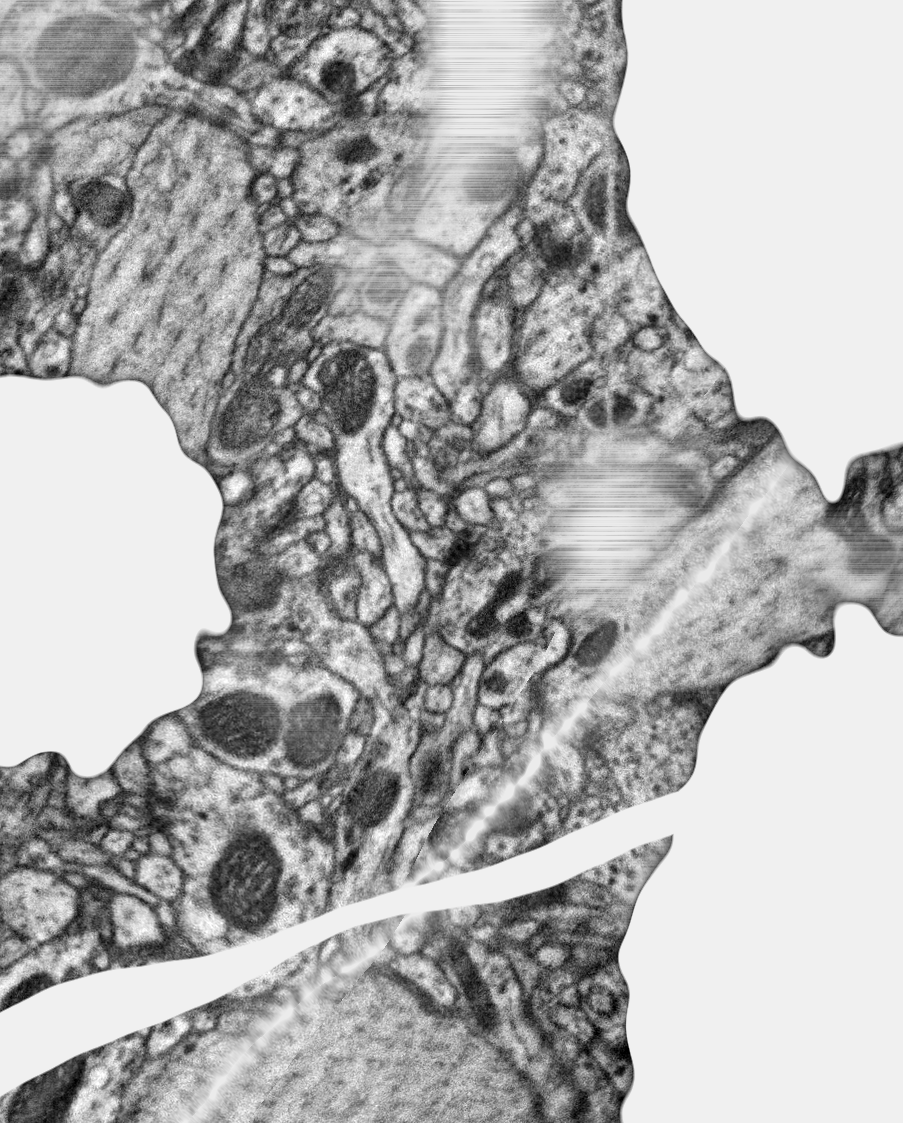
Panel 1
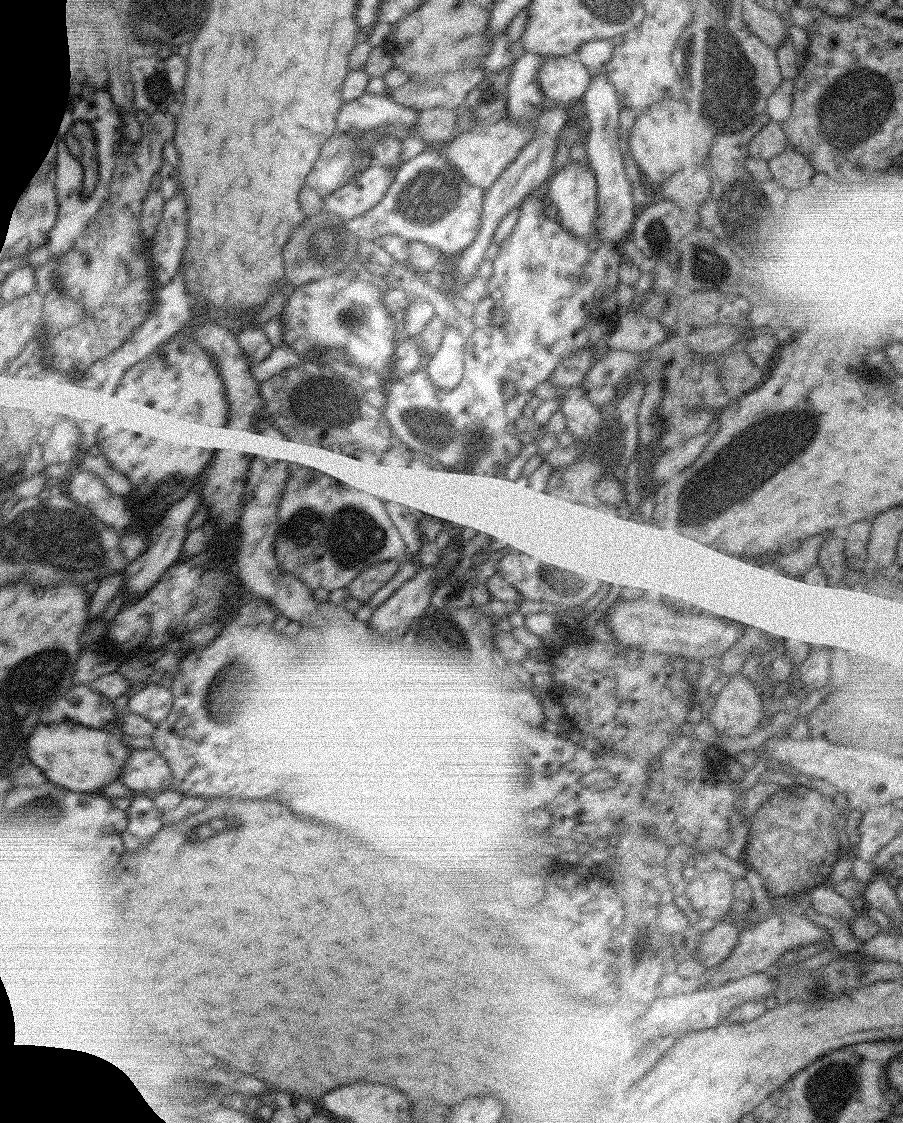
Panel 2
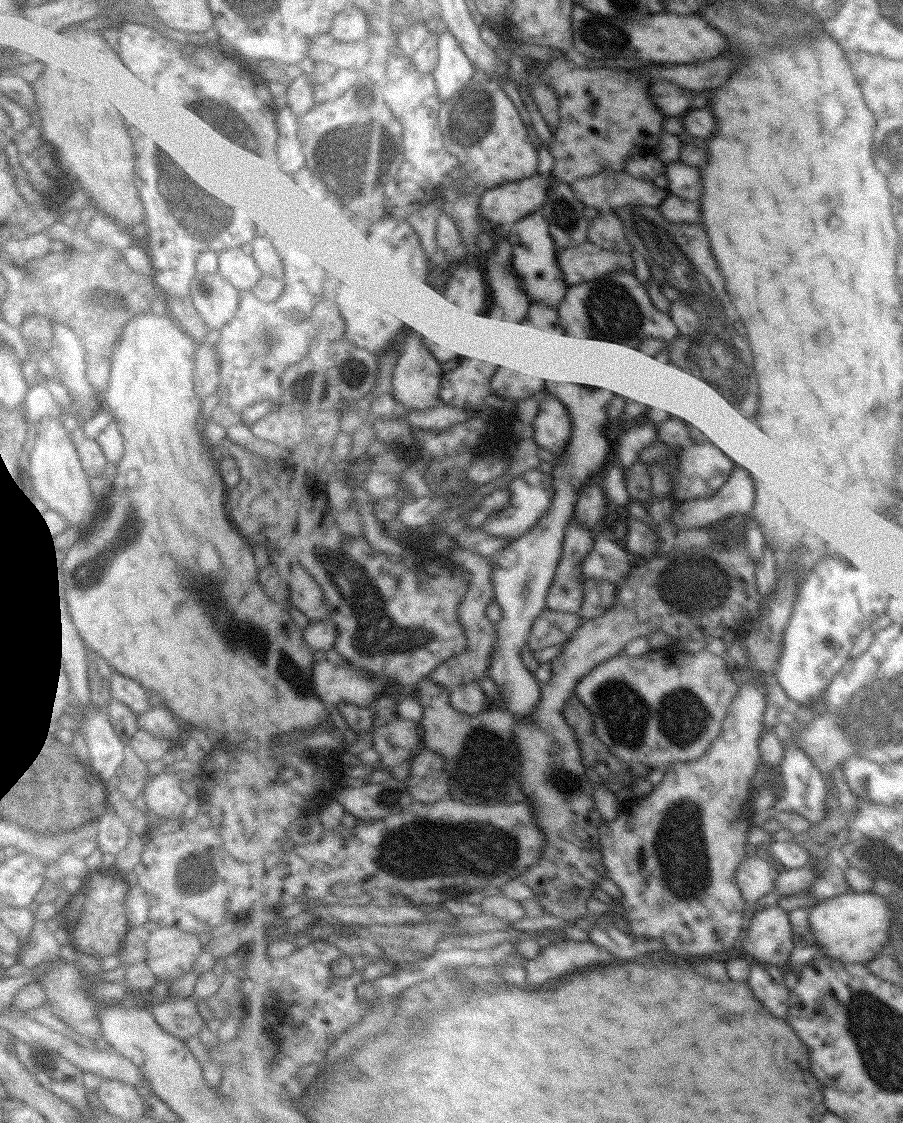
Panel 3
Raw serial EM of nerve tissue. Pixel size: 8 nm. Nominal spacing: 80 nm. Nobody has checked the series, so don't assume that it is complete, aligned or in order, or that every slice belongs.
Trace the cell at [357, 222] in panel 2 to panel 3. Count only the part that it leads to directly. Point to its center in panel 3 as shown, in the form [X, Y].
[602, 319]

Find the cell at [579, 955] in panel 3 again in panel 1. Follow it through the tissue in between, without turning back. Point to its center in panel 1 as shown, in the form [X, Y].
[434, 985]

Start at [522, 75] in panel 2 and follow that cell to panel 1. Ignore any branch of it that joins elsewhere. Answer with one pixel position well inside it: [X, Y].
[415, 334]

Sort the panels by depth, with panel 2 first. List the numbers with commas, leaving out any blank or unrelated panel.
2, 3, 1

